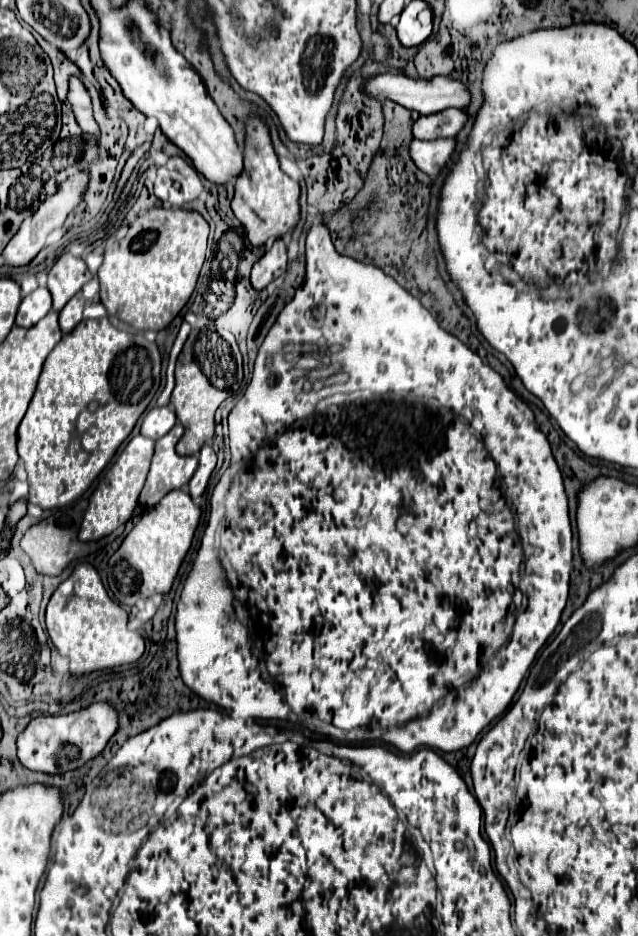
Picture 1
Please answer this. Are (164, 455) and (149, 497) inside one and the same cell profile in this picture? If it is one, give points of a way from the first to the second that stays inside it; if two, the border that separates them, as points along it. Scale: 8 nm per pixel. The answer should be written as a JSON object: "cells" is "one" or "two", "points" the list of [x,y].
{"cells":"one","points":[[154,484]]}

